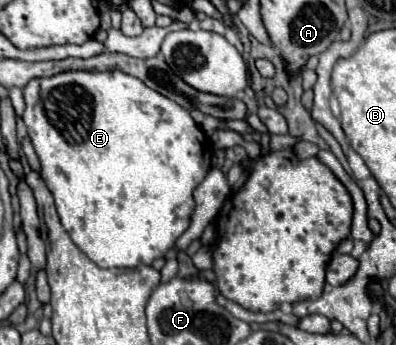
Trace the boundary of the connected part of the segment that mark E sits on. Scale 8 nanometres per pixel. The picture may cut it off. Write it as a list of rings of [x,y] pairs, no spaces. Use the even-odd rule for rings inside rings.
[[[65,71],[47,79],[29,81],[23,93],[27,103],[23,121],[29,129],[29,137],[39,157],[41,175],[55,197],[59,219],[63,227],[67,229],[67,233],[71,235],[71,239],[75,241],[75,245],[99,267],[117,267],[117,269],[133,269],[139,265],[151,265],[155,259],[163,257],[169,249],[173,249],[177,237],[189,227],[189,217],[195,205],[193,189],[205,179],[205,173],[211,169],[211,153],[213,153],[211,143],[207,141],[207,135],[191,119],[189,111],[181,109],[181,105],[177,105],[175,101],[169,101],[161,93],[149,89],[141,79],[121,71]]]

